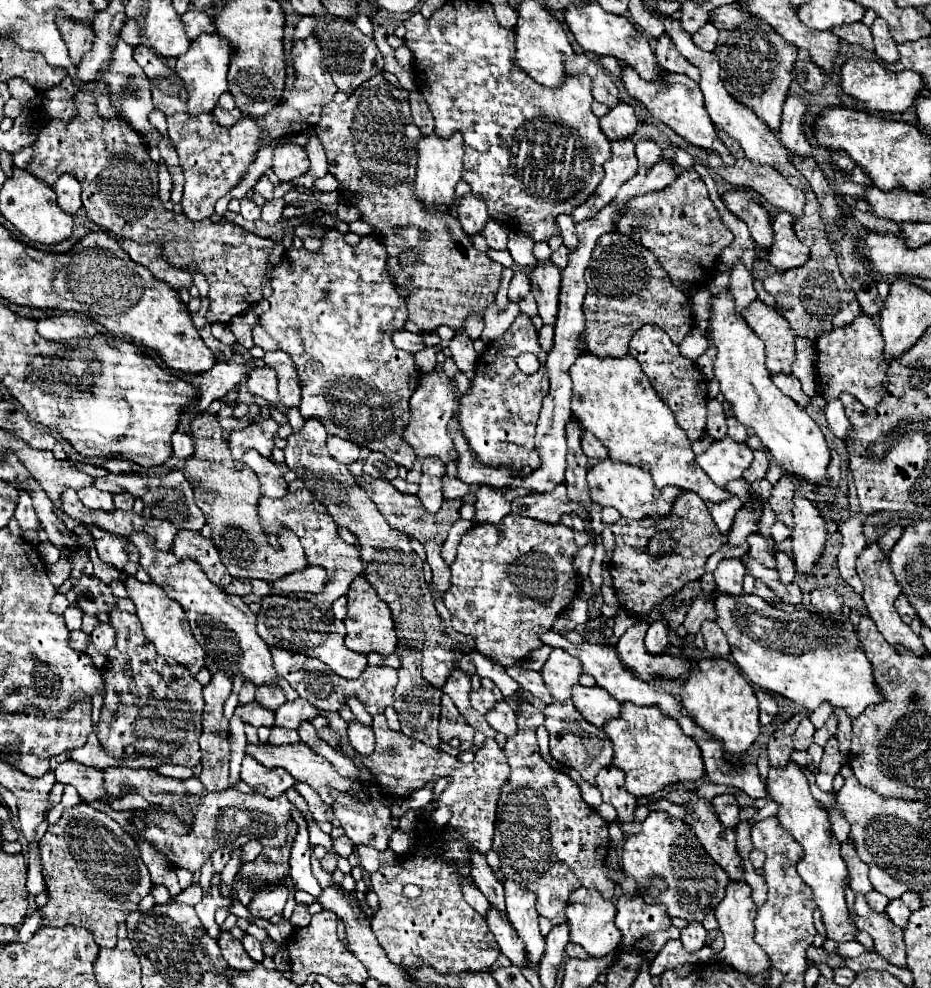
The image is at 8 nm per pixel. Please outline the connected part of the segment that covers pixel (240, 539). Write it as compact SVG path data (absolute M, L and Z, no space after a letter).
M197 415L191 423L191 435L195 443L195 453L185 461L185 477L193 487L195 503L203 511L207 525L211 527L211 541L219 551L227 573L241 581L263 579L273 583L293 571L307 567L301 543L293 533L281 537L283 549L269 549L261 525L257 525L257 501L261 497L261 483L257 475L243 463L235 461L227 439L221 437L221 425L217 415Z

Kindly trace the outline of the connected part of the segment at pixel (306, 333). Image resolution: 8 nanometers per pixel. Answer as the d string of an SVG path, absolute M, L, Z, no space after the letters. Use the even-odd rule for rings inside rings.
M327 231L323 235L323 245L321 245L319 251L307 251L307 249L295 249L295 247L285 249L281 261L277 265L273 265L273 273L271 273L273 275L271 277L273 293L267 299L271 309L259 315L259 325L273 339L279 341L281 351L285 351L293 359L293 363L297 367L297 373L299 373L299 379L301 379L301 389L303 389L303 399L301 399L301 405L299 405L299 411L301 411L303 419L319 419L325 425L329 435L337 435L341 439L349 439L349 441L353 441L353 443L357 443L361 447L367 447L371 451L381 451L383 455L393 459L397 465L411 469L413 461L417 459L417 455L413 453L413 447L403 441L403 429L405 429L405 425L409 421L409 397L413 395L413 391L415 391L415 387L419 383L419 371L417 371L417 365L413 361L413 355L407 353L407 351L397 349L393 345L393 341L391 341L393 333L397 329L403 329L403 325L407 321L407 307L405 307L405 301L397 295L395 287L389 281L389 275L387 275L387 269L385 269L385 257L387 257L385 247L375 237L367 235L367 237L361 239L361 243L349 245L349 243L345 243L345 239L343 239L343 235L339 231Z

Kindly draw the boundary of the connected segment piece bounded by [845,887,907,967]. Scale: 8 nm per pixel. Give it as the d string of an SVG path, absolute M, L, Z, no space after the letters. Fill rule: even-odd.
M849 887L845 889L845 901L847 901L849 915L853 919L853 925L871 935L875 953L895 967L907 967L903 931L895 927L885 913L873 911L867 905L865 895L853 893L853 889Z

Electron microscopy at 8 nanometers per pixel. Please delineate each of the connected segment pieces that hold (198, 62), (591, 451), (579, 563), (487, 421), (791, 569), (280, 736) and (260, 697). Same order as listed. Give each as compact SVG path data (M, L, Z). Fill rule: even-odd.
M203 33L191 43L187 53L177 57L175 71L177 71L177 75L183 79L183 83L187 87L189 113L199 115L199 113L213 111L213 107L217 105L219 95L227 91L227 71L229 71L229 61L231 61L233 49L235 47L227 39L223 39L219 35Z
M583 433L581 447L589 459L607 459L607 449L601 445L601 441L597 441L597 437L593 437L593 433Z
M589 542L585 547L579 549L574 556L573 567L581 577L587 577L590 571L591 561L594 555L594 544Z
M519 313L504 335L489 341L485 351L479 355L471 389L459 399L459 423L473 453L483 463L513 465L517 471L523 465L529 465L531 469L541 465L535 449L535 423L541 411L541 401L549 391L546 358L547 353L539 345L537 331L525 313ZM525 352L536 354L541 361L541 369L535 375L525 375L517 367L517 357ZM499 385L509 389L509 393L499 393Z
M783 551L777 553L777 571L779 571L783 583L793 581L793 577L795 577L795 561L793 561L793 557L789 553L783 553Z
M273 727L271 729L271 737L269 737L271 745L287 745L293 741L299 741L295 729L285 729L285 727Z
M261 685L257 687L255 701L265 705L267 709L279 709L287 699L285 699L285 691L279 685Z

